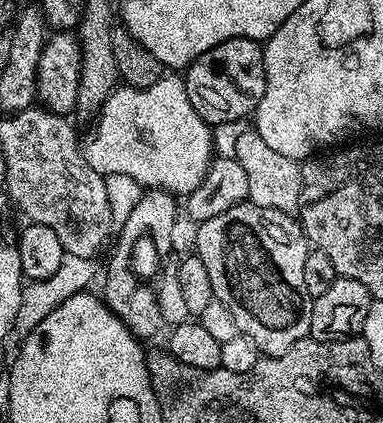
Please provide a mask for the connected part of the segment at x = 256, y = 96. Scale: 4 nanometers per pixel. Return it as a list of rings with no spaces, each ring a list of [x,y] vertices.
[[[231,38],[219,42],[211,50],[207,50],[199,58],[195,58],[188,68],[184,69],[183,79],[187,98],[191,98],[191,106],[205,119],[206,124],[214,126],[221,123],[235,122],[236,120],[244,121],[252,117],[257,111],[259,102],[263,98],[265,89],[265,53],[262,45],[256,40],[247,38]]]

